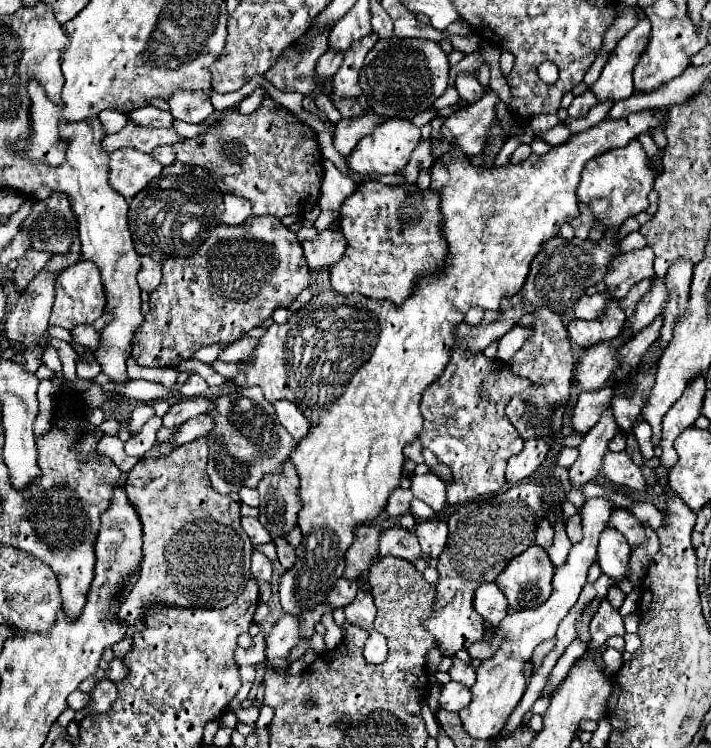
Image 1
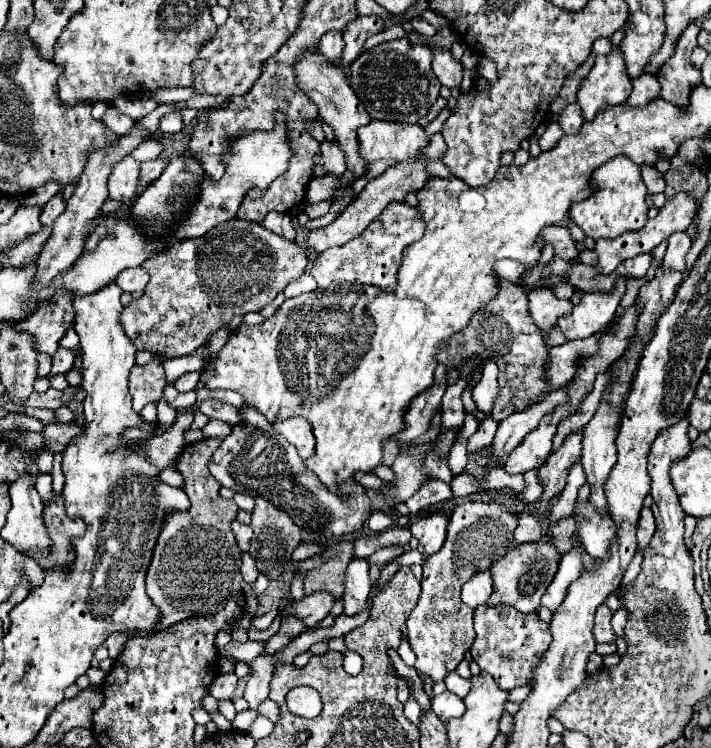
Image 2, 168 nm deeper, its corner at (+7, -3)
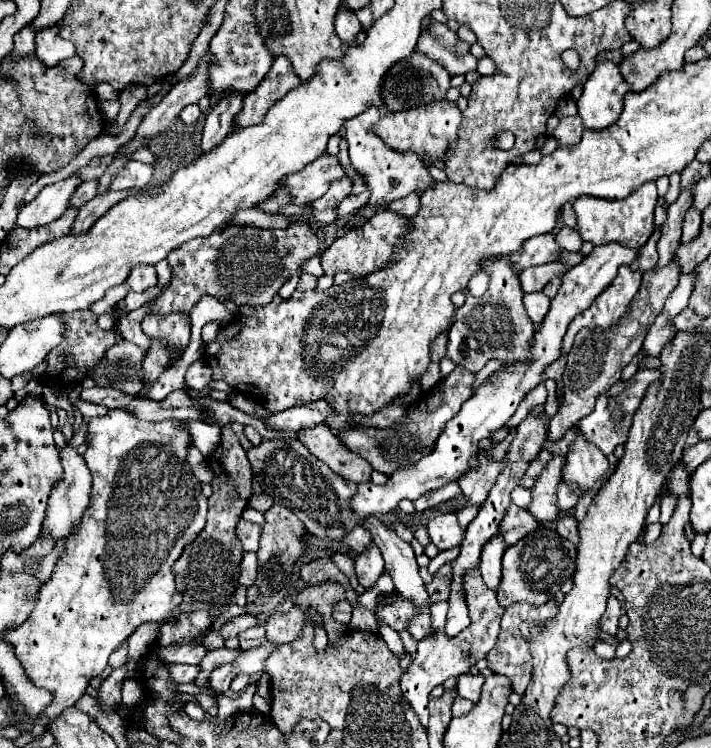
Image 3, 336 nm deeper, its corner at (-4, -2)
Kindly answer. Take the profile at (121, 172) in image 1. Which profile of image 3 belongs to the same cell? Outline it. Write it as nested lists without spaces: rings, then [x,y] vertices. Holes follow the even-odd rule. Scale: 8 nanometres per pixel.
[[[131,161],[111,183],[111,191],[123,191],[123,189],[143,189],[145,185],[151,183],[153,177],[153,165],[141,163],[141,161]]]

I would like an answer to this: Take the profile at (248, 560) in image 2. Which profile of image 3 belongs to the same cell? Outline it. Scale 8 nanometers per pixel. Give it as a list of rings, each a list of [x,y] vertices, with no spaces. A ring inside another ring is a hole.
[[[245,553],[243,561],[241,561],[241,575],[239,575],[239,583],[245,587],[251,587],[255,583],[257,577],[257,555],[255,553]]]

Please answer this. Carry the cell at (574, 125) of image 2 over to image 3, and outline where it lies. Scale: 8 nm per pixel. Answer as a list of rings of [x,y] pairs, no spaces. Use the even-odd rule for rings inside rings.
[[[573,115],[573,117],[563,117],[555,129],[555,139],[561,143],[561,145],[577,145],[581,141],[581,133],[583,133],[583,123],[581,123],[581,117],[579,115]]]

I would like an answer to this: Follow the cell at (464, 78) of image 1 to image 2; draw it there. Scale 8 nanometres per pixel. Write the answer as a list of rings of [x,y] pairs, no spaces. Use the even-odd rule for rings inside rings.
[[[434,48],[432,52],[434,52],[432,68],[434,68],[434,74],[438,76],[438,80],[448,88],[460,86],[460,82],[462,82],[462,64],[460,64],[460,60],[456,60],[450,50]]]

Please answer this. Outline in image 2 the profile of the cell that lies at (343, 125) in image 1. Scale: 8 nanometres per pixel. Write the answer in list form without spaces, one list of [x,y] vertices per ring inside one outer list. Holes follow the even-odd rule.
[[[322,142],[320,146],[322,152],[322,176],[336,176],[342,178],[342,174],[346,172],[344,166],[344,154],[340,152],[336,142]]]

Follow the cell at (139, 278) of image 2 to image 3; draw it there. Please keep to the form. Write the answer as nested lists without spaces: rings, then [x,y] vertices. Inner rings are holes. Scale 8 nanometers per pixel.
[[[139,265],[133,267],[131,275],[127,277],[127,285],[131,291],[145,291],[157,285],[157,271],[153,265]]]

